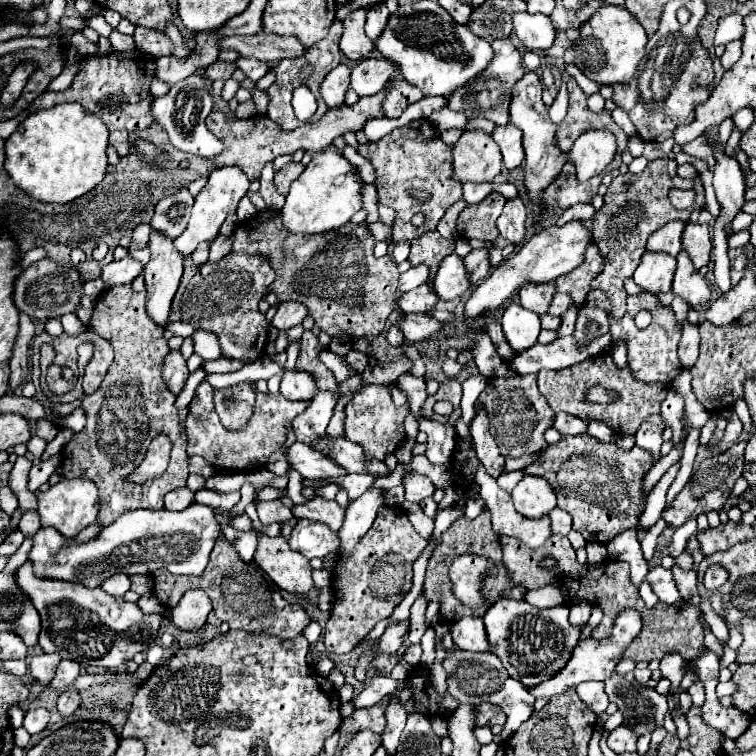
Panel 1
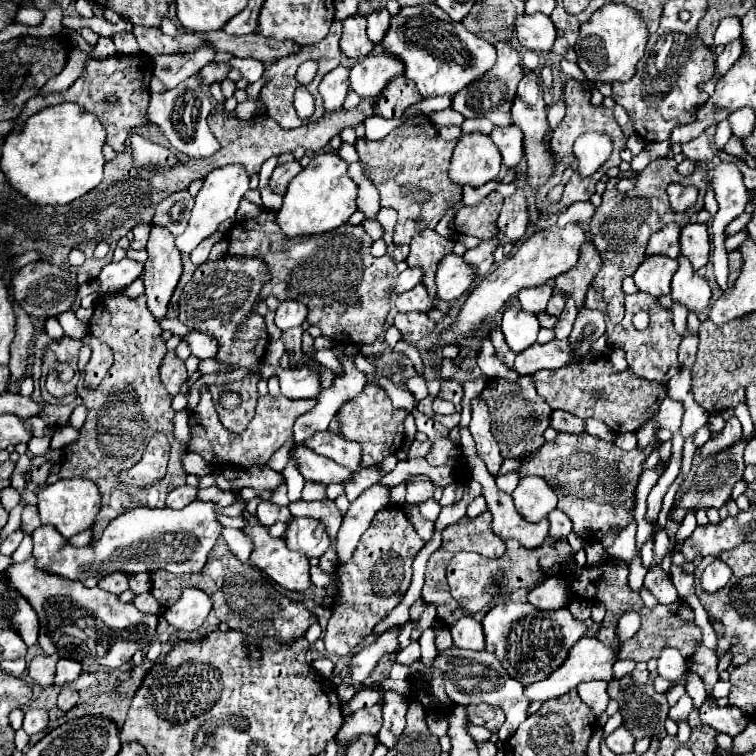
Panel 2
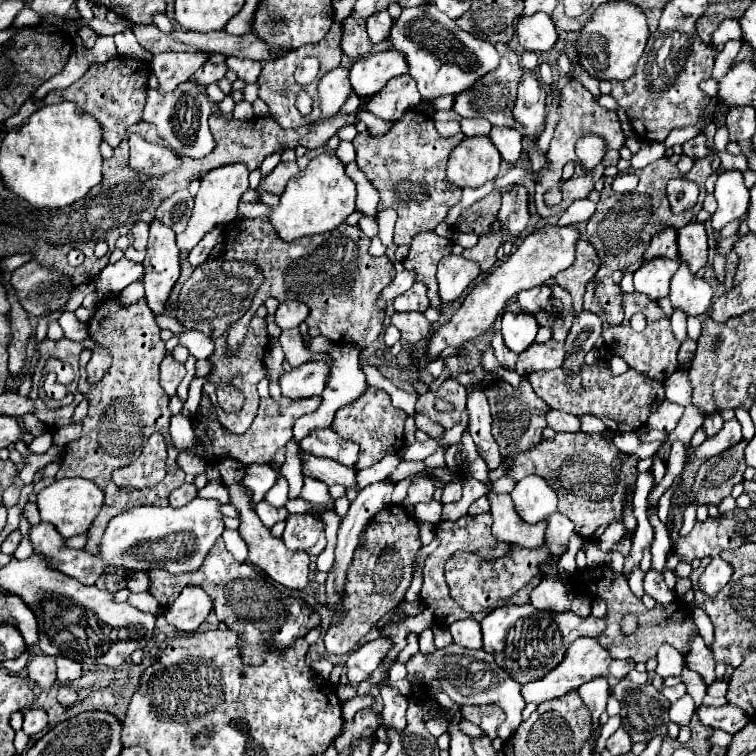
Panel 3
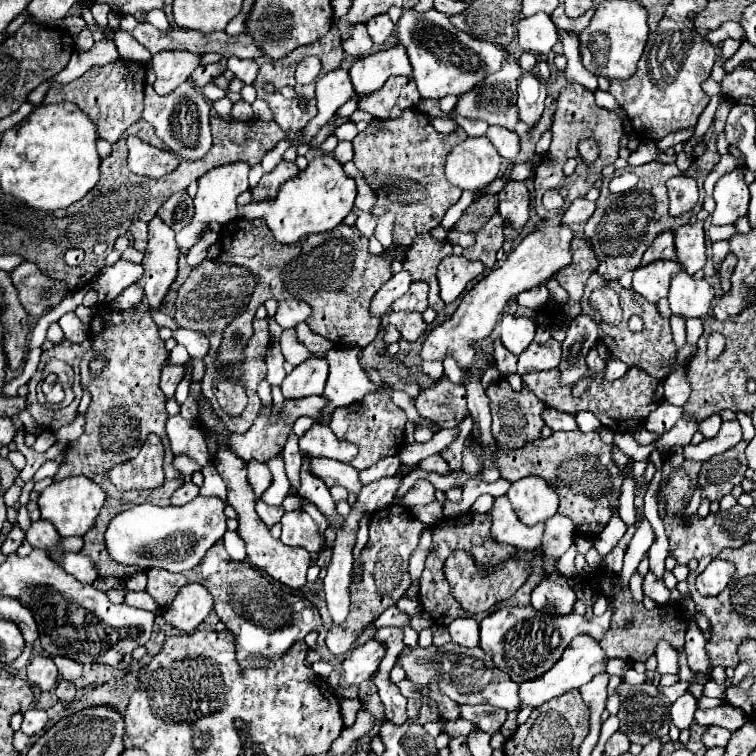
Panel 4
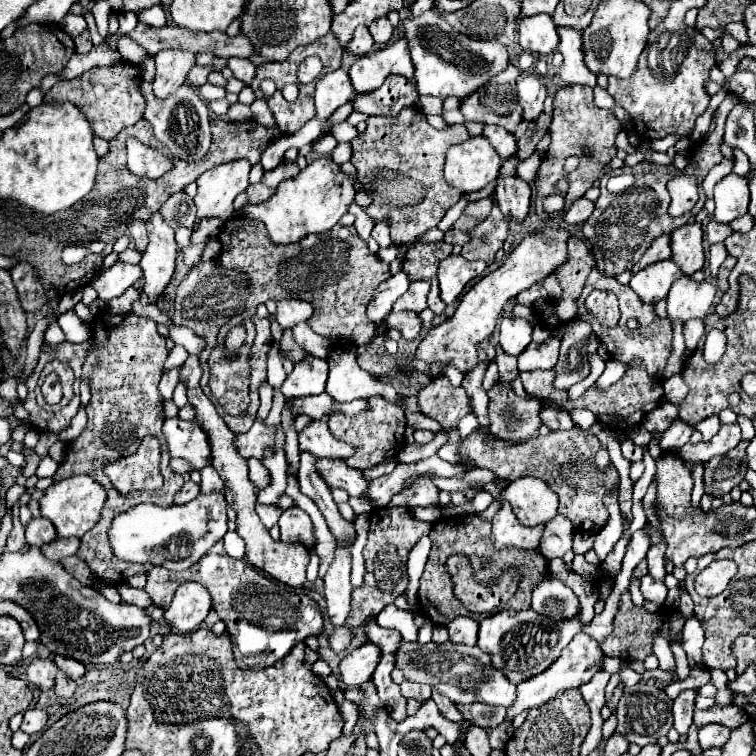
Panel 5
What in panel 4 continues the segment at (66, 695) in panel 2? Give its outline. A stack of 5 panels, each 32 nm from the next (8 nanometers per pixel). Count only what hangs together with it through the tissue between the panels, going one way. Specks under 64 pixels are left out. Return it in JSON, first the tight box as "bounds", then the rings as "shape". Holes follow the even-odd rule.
{"bounds":[56,678,76,702],"shape":[[[58,678],[56,696],[58,696],[58,700],[62,700],[62,702],[72,702],[72,700],[76,698],[76,688],[74,688],[74,684],[68,682],[68,680],[60,680],[60,678]]]}

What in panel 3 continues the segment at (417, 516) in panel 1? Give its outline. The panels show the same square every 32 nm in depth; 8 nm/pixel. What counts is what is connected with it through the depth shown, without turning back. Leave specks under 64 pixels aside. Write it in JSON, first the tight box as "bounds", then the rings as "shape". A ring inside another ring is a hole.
{"bounds":[416,518,434,546],"shape":[[[416,518],[416,524],[420,526],[420,540],[422,540],[422,546],[430,544],[432,538],[434,538],[434,524],[430,524],[430,522],[422,522],[420,518]]]}

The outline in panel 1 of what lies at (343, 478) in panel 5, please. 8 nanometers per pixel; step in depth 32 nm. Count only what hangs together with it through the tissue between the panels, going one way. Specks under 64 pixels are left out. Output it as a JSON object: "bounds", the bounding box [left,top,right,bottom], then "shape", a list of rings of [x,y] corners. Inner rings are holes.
{"bounds":[286,442,346,480],"shape":[[[294,442],[292,446],[286,448],[286,458],[288,466],[298,470],[304,478],[314,478],[314,480],[328,480],[328,478],[340,478],[346,476],[346,470],[328,460],[322,452],[314,452],[308,444]]]}

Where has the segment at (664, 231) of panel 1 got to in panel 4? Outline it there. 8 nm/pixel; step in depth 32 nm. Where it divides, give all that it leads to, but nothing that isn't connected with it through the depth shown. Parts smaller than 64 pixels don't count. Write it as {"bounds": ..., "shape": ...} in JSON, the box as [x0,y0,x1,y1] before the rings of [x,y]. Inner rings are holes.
{"bounds":[642,232,676,266],"shape":[[[662,232],[660,236],[656,236],[656,240],[648,246],[648,250],[642,256],[642,266],[654,262],[654,260],[676,260],[674,256],[674,236],[672,232]]]}

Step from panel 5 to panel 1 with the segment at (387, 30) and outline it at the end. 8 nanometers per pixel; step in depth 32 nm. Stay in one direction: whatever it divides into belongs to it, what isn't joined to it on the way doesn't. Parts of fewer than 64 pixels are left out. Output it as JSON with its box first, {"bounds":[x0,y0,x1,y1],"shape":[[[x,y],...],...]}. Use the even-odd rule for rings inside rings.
{"bounds":[366,4,388,40],"shape":[[[376,4],[368,10],[368,18],[366,18],[366,34],[376,40],[380,36],[380,32],[384,30],[388,22],[388,8],[386,4]]]}

